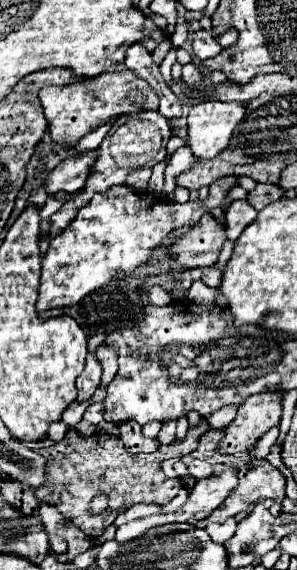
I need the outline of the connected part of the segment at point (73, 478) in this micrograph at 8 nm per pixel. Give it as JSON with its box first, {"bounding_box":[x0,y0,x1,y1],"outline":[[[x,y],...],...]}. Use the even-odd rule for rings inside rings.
{"bounding_box":[41,420,209,540],"outline":[[[205,420],[189,428],[185,440],[175,440],[167,446],[161,444],[149,454],[129,454],[123,444],[121,448],[117,448],[117,444],[109,444],[109,448],[97,448],[97,440],[93,440],[93,436],[81,436],[75,428],[69,428],[61,442],[41,450],[41,456],[49,460],[49,468],[45,468],[45,488],[49,488],[49,496],[57,496],[55,508],[69,516],[75,526],[95,540],[125,508],[138,503],[164,505],[177,496],[177,492],[183,488],[183,480],[165,476],[161,462],[189,454],[190,446],[195,446],[193,440],[198,440],[202,435],[202,428],[209,430]],[[97,492],[105,492],[109,496],[107,510],[101,514],[87,514],[87,498],[95,496]]]}

